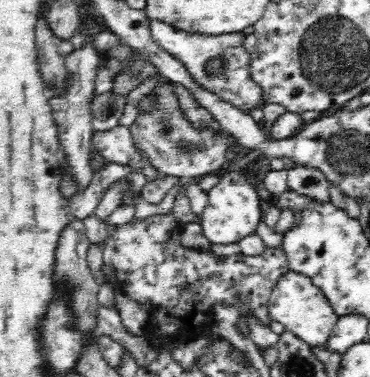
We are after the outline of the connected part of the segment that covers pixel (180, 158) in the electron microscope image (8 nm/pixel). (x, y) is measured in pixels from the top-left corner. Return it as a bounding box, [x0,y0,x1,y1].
[131,79,227,179]

